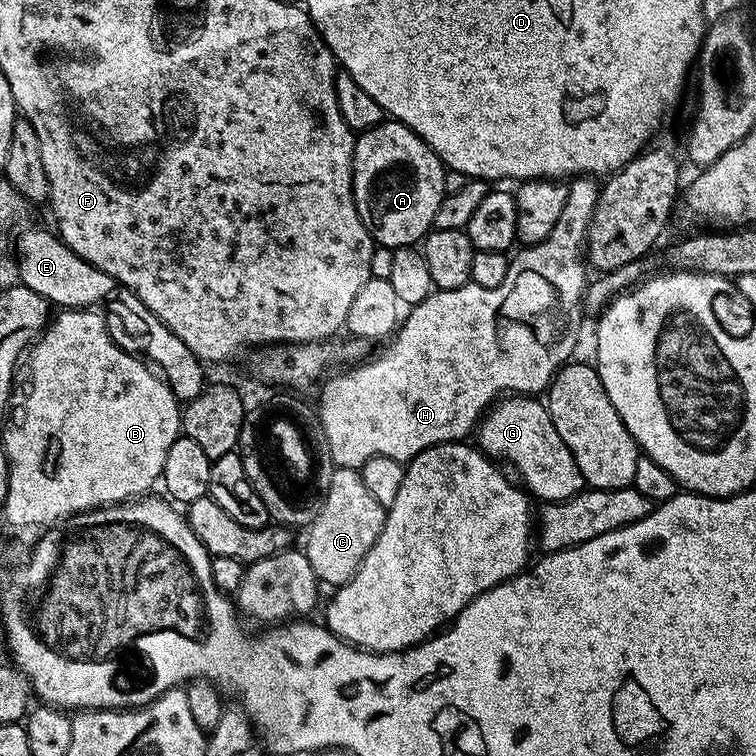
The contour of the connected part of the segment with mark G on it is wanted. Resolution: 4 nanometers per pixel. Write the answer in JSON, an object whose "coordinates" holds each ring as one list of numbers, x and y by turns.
{"coordinates":[[512,394,493,404,478,425,478,447,501,465,509,464,520,475,519,483,540,502,569,500,585,491,582,470,578,470,578,462,574,462,574,454,570,454,566,442,558,438,547,407,536,400,539,399]]}

